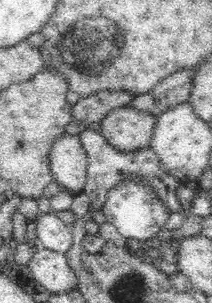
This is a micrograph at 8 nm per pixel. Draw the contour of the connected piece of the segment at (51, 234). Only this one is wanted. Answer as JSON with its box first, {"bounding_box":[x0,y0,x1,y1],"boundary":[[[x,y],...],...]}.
{"bounding_box":[35,212,72,255],"boundary":[[[55,212],[40,214],[35,232],[39,247],[66,255],[72,246],[71,227]]]}

